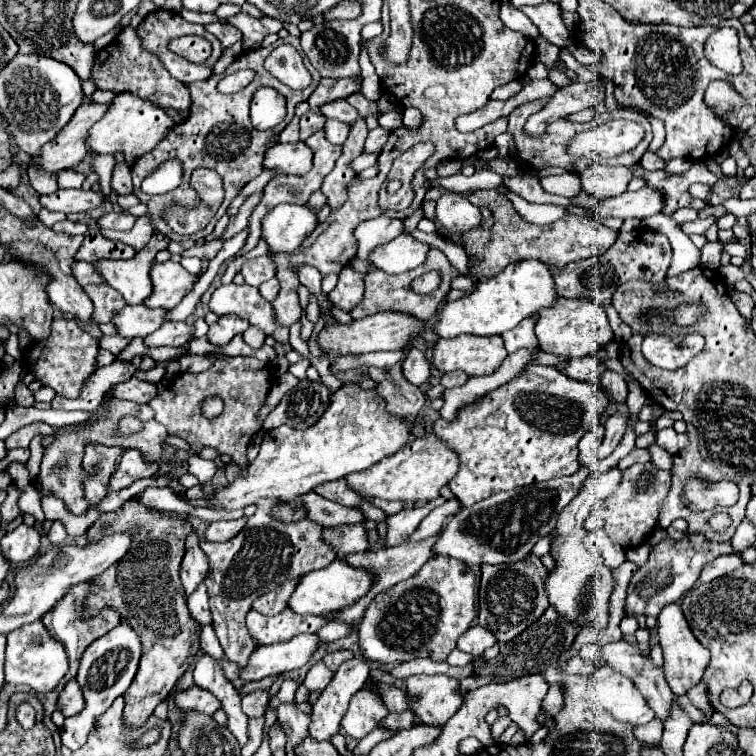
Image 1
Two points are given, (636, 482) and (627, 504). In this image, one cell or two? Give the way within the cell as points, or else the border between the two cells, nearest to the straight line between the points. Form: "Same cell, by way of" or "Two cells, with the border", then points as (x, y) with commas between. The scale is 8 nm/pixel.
Same cell, by way of (627, 493)

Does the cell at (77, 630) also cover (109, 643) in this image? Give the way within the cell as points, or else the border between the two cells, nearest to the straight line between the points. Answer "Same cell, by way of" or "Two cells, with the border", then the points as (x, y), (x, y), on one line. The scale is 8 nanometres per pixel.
Two cells, with the border (75, 679), (82, 654), (86, 651), (86, 648), (94, 640), (110, 632), (112, 628), (119, 626), (121, 621)

